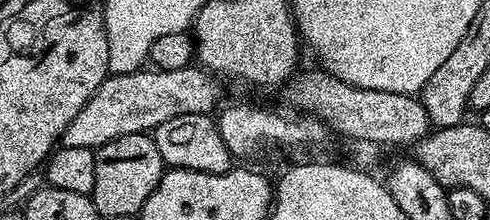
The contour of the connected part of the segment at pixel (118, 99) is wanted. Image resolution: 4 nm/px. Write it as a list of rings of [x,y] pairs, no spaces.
[[[190,64],[184,69],[147,72],[117,73],[106,77],[81,111],[77,111],[77,119],[65,127],[62,147],[98,147],[121,135],[154,131],[161,123],[177,119],[177,115],[210,114],[220,104],[220,82],[202,67]]]

